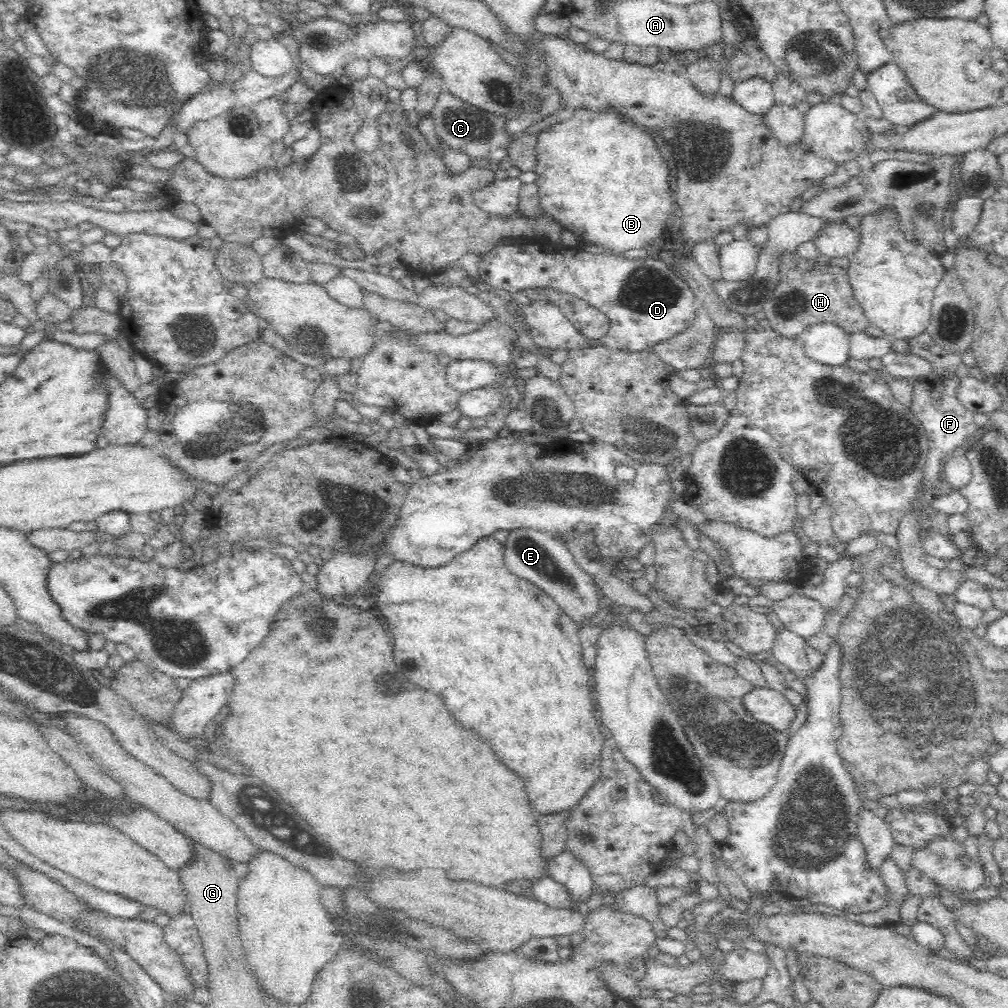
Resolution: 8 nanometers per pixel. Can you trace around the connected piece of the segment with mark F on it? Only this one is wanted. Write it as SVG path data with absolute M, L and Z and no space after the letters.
M927 332L912 339L908 344L908 353L924 358L930 363L930 370L924 376L911 380L912 394L909 409L916 415L924 427L929 440L928 464L925 476L918 486L930 486L931 481L941 481L941 467L948 457L958 453L977 434L979 429L973 421L973 413L960 401L957 395L962 381L975 375L975 372L966 367L958 355L942 351Z

